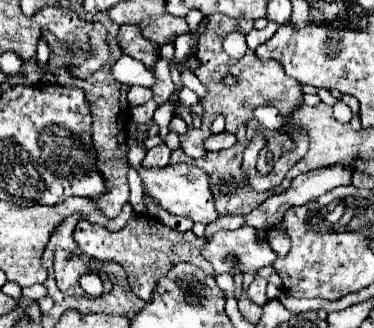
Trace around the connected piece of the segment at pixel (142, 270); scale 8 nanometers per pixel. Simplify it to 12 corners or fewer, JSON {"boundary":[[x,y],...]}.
{"boundary":[[153,216],[119,232],[81,220],[73,234],[95,260],[125,268],[131,290],[151,300],[179,262],[215,276],[205,240]]}

